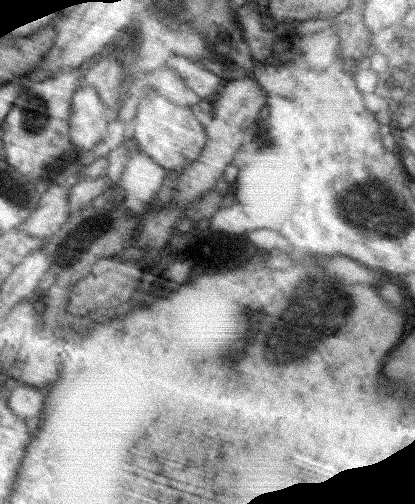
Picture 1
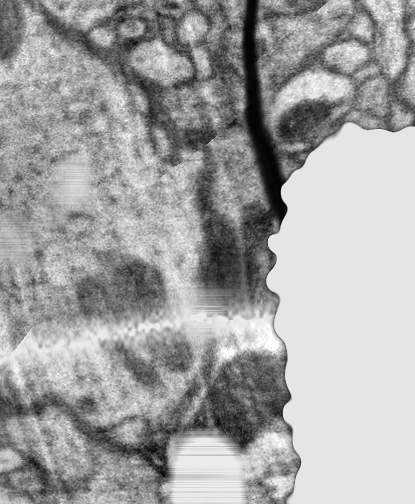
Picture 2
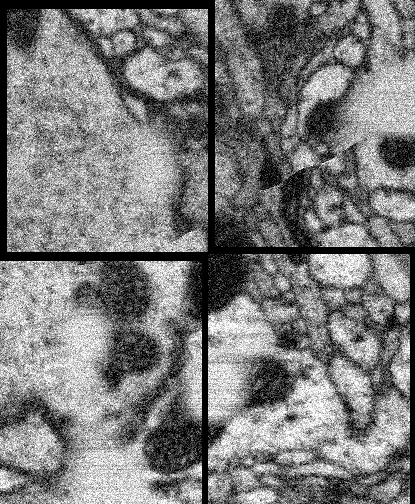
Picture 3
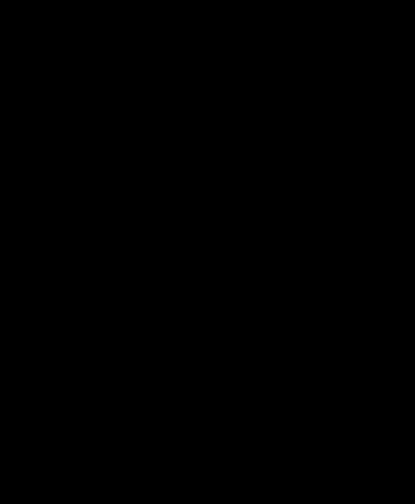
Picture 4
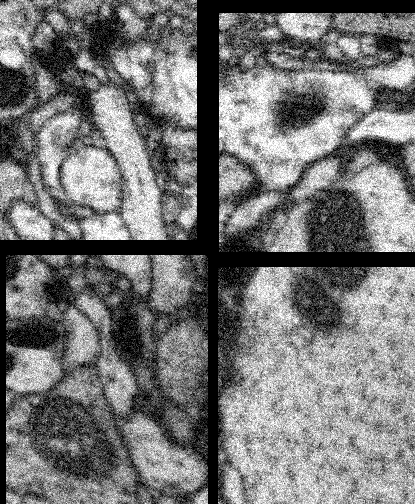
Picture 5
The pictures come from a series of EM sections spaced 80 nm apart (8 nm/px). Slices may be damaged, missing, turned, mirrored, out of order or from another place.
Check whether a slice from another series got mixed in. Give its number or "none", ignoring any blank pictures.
none

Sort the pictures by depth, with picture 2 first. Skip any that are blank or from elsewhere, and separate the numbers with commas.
2, 3, 1, 5

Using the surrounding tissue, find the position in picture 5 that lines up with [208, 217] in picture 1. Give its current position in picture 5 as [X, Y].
[175, 217]

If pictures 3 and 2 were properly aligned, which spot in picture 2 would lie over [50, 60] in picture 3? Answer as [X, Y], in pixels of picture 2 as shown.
[33, 57]

